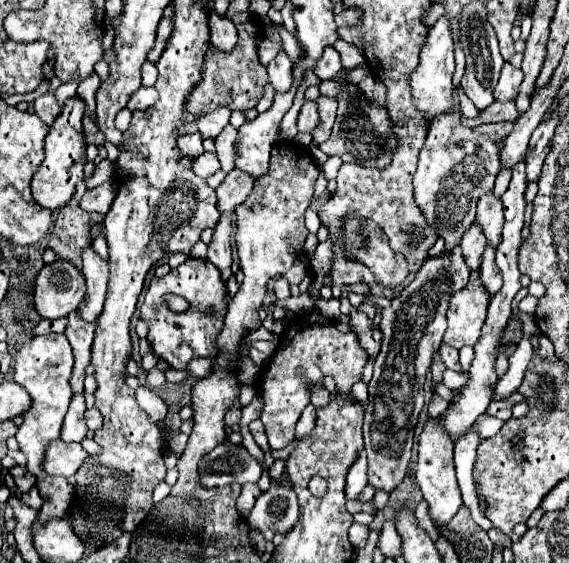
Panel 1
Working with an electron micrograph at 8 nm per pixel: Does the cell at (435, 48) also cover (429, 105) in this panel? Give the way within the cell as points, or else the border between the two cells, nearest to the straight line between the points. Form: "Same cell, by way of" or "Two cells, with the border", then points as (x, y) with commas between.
Same cell, by way of (429, 77)

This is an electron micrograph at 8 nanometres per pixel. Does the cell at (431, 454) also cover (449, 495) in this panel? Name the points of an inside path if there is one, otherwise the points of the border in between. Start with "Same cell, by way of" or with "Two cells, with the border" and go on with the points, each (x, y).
Same cell, by way of (436, 468)

